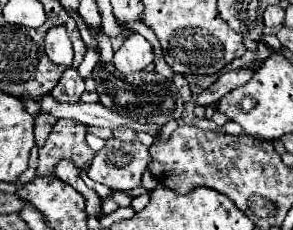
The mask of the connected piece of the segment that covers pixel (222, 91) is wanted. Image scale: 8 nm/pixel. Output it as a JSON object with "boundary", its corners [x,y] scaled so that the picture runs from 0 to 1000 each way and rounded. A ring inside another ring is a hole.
{"boundary":[[[802,300],[802,309],[761,317],[720,378],[706,378],[686,413],[666,422],[666,457],[686,457],[686,465],[727,457],[754,422],[768,422],[782,396],[836,370],[857,326],[863,326],[863,309],[836,309],[836,300]]]}

